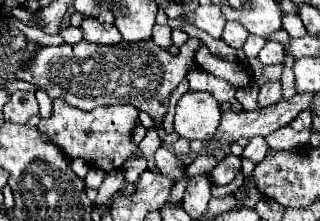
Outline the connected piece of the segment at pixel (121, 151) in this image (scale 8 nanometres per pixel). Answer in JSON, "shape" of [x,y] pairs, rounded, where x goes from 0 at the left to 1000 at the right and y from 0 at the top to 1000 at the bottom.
{"shape":[[[172,448],[159,529],[134,538],[116,584],[128,584],[128,602],[141,602],[216,719],[259,719],[266,738],[341,783],[378,765],[409,710],[453,710],[409,638],[409,584],[428,548],[428,511],[434,502],[416,475],[353,475],[253,502],[241,484],[203,475],[197,448]]]}

